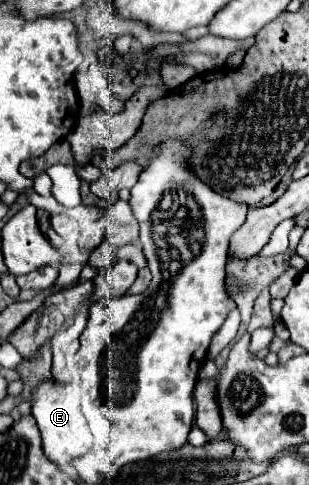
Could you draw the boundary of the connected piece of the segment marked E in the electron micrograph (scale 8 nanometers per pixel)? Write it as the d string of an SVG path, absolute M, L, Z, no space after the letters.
M54 380L40 384L32 398L32 416L42 434L44 456L60 468L70 466L72 460L84 456L94 444L94 436L80 410L80 388L76 384L56 384Z

